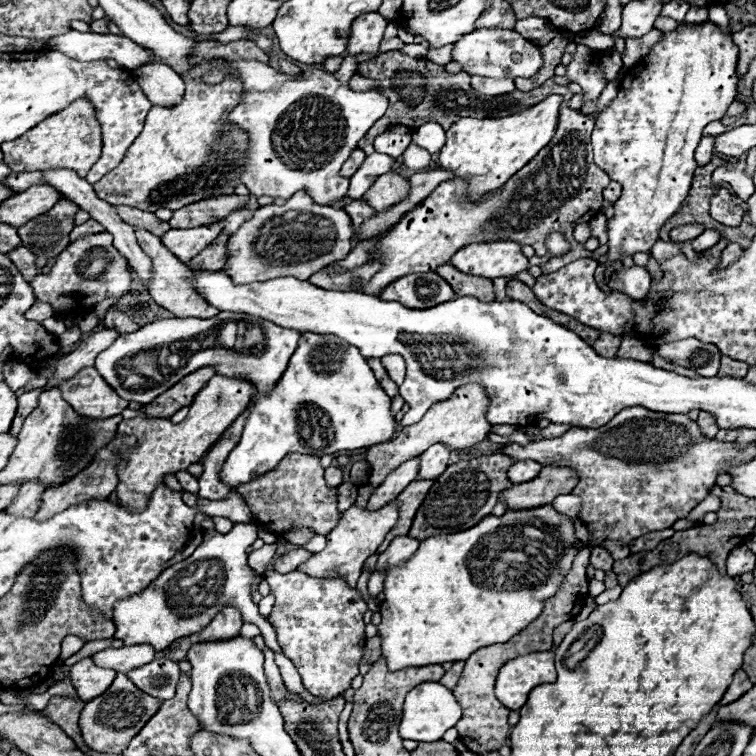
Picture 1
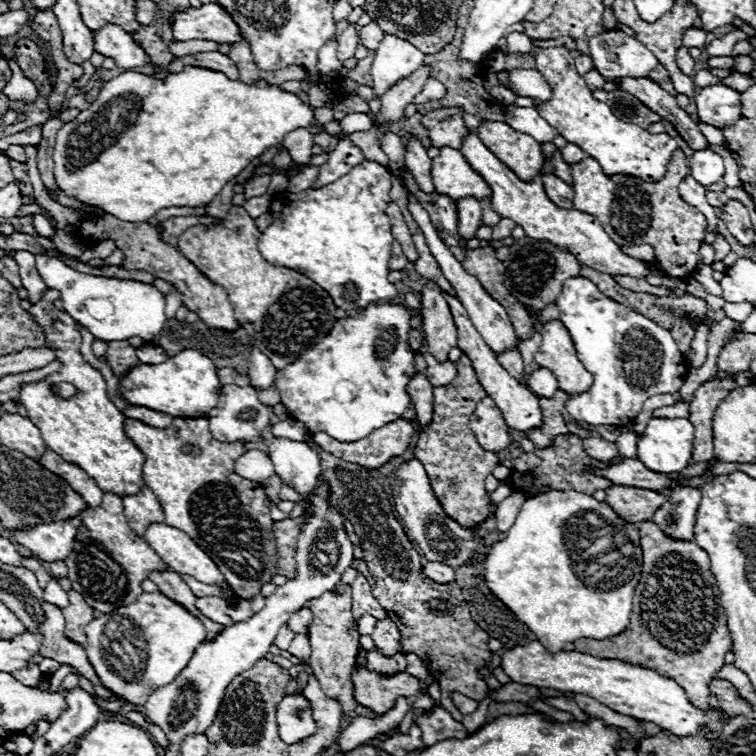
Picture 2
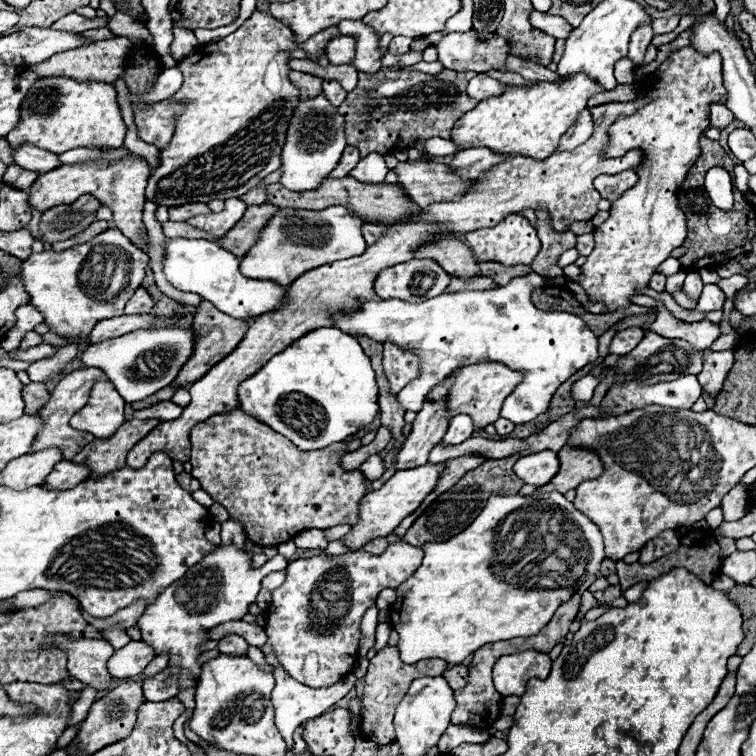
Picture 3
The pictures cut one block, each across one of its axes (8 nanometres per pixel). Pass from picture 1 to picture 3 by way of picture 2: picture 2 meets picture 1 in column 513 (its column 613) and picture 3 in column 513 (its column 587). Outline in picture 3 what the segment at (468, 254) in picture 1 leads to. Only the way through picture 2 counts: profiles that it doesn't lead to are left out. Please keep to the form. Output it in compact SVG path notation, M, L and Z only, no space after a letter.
M510 214L502 222L498 222L496 226L466 232L464 238L468 240L468 246L472 248L472 252L478 260L500 262L504 266L530 264L536 258L536 254L540 252L540 240L536 236L536 228L532 228L532 224L520 214Z

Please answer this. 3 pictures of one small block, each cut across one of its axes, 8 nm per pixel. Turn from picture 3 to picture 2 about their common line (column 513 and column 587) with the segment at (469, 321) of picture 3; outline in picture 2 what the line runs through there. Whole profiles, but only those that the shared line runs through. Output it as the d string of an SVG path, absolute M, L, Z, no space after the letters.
M566 280L556 304L560 322L570 330L580 362L594 374L594 386L566 402L572 418L588 424L626 426L638 416L650 396L678 392L684 384L688 366L670 332L650 318L606 298L590 280Z

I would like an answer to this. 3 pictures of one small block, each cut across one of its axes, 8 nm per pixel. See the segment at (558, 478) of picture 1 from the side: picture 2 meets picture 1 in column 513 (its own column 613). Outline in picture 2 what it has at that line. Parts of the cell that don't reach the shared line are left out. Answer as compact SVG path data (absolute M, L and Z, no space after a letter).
M610 486L606 490L606 502L624 518L626 522L640 524L652 520L652 514L668 500L668 496L652 490L642 488L628 488L628 486Z

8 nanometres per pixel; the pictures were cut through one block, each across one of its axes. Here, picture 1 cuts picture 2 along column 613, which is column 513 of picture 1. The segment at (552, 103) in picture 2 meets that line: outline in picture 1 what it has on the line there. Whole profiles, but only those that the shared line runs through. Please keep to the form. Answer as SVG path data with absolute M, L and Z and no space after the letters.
M552 94L506 118L460 118L446 130L446 144L440 150L440 166L470 180L470 200L500 188L512 174L516 174L516 170L524 168L544 146L548 146L558 128L562 102L562 96Z

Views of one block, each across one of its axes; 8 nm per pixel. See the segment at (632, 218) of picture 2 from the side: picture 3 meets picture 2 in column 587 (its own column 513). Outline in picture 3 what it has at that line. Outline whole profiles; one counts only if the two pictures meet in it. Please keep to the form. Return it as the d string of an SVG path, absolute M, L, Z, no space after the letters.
M640 98L632 102L608 102L602 106L590 108L592 120L600 120L600 126L596 126L596 132L588 142L578 146L574 152L554 152L546 160L534 160L528 156L514 156L508 158L508 162L502 162L500 166L494 166L488 174L482 174L476 178L476 186L472 186L472 192L464 194L460 200L454 202L438 202L430 208L424 208L420 216L400 222L396 226L386 228L384 236L376 240L372 246L366 248L364 254L352 256L348 260L338 260L332 264L324 264L320 268L314 268L300 278L296 278L282 298L282 306L278 310L266 312L252 320L248 334L244 340L226 356L222 358L208 374L204 374L200 380L196 380L188 390L192 394L192 402L184 408L182 416L176 420L166 420L158 424L150 434L146 434L130 452L128 452L128 466L144 466L146 458L156 452L164 450L172 460L188 462L191 454L190 430L198 424L208 420L214 414L230 412L238 406L236 398L236 386L242 382L242 378L248 378L248 374L254 374L262 362L268 362L272 354L278 354L280 350L288 348L296 338L304 336L306 332L312 332L320 326L336 326L334 318L336 314L352 314L362 304L370 300L380 300L374 292L374 276L380 274L384 266L394 266L396 262L406 262L412 258L412 252L424 244L428 238L440 234L440 230L454 232L458 238L464 236L468 230L480 228L480 226L494 226L500 222L500 218L508 214L520 214L524 208L536 210L538 206L546 206L552 216L552 226L556 232L564 232L564 226L568 222L576 220L592 220L598 212L600 192L594 188L594 178L600 174L620 174L620 170L628 168L640 168L644 162L644 152L640 148L630 150L628 154L620 158L604 158L602 150L608 146L610 126L622 116L630 116L638 112L642 106L646 106L650 98Z

